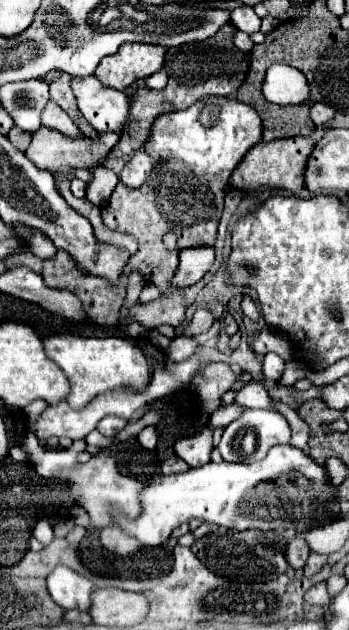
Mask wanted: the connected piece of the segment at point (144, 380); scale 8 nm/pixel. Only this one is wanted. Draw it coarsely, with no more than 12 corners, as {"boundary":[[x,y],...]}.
{"boundary":[[51,335],[45,353],[71,383],[67,403],[143,391],[149,365],[123,337]]}

